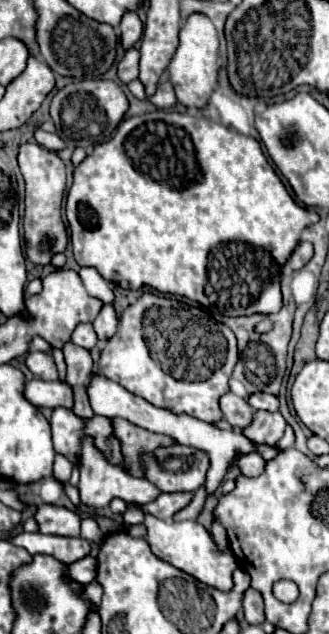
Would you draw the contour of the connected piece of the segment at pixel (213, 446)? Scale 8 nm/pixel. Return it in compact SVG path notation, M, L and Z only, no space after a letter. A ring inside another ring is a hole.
M90 374L90 380L88 380L88 386L86 386L86 392L88 392L88 400L90 400L90 406L94 410L94 414L100 414L100 416L106 416L106 418L126 418L130 420L132 424L136 426L142 426L150 432L158 432L158 434L168 434L172 436L178 444L186 444L186 446L192 446L192 448L198 448L198 450L204 450L208 452L210 456L210 470L208 470L208 478L206 478L206 494L212 496L218 488L218 484L222 482L224 474L228 472L228 468L232 466L234 462L234 456L236 454L248 454L248 452L258 452L264 460L272 460L278 450L272 448L272 446L258 446L258 444L252 444L244 434L240 432L228 432L228 430L220 430L212 424L206 424L202 420L196 420L192 416L186 416L186 414L172 414L170 410L164 410L164 408L156 408L152 406L150 402L146 402L144 398L136 396L136 394L130 394L126 388L118 386L114 380L102 376L102 374Z

